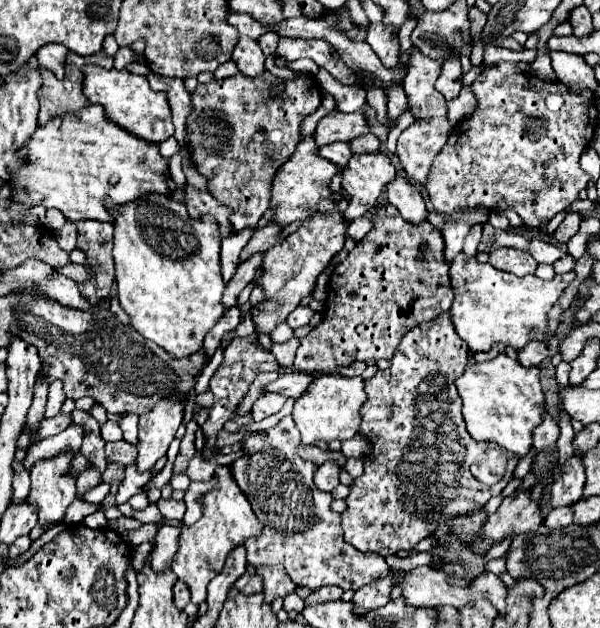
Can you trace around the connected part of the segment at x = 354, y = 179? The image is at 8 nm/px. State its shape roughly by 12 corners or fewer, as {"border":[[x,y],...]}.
{"border":[[385,153],[353,155],[341,187],[347,219],[373,213],[395,167]]}

